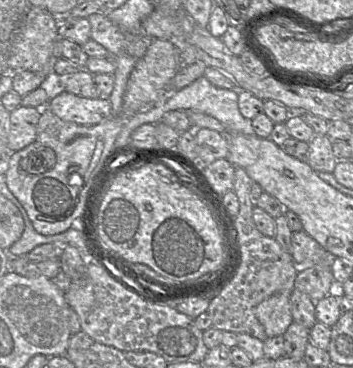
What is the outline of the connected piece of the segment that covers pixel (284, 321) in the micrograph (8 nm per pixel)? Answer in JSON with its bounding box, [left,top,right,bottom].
[255,293,293,337]

